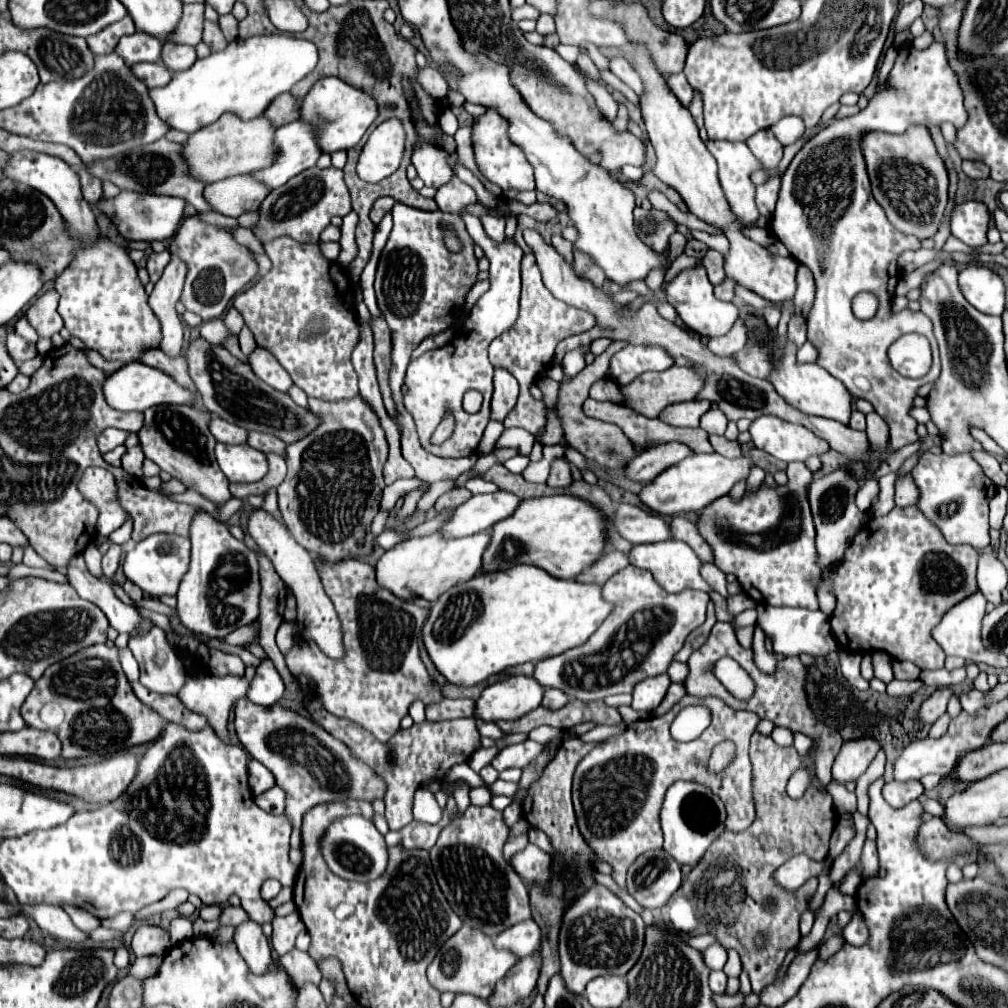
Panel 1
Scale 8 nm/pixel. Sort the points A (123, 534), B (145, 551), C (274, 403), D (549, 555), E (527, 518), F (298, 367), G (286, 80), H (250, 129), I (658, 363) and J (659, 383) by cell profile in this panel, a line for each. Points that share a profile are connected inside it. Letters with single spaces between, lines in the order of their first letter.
A
B
C
D E
F
G
H
I
J

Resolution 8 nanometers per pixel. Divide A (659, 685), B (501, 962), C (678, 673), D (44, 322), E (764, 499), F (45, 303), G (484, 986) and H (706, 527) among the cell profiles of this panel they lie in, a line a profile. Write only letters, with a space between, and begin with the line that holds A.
A
B G
C
D F
E H

